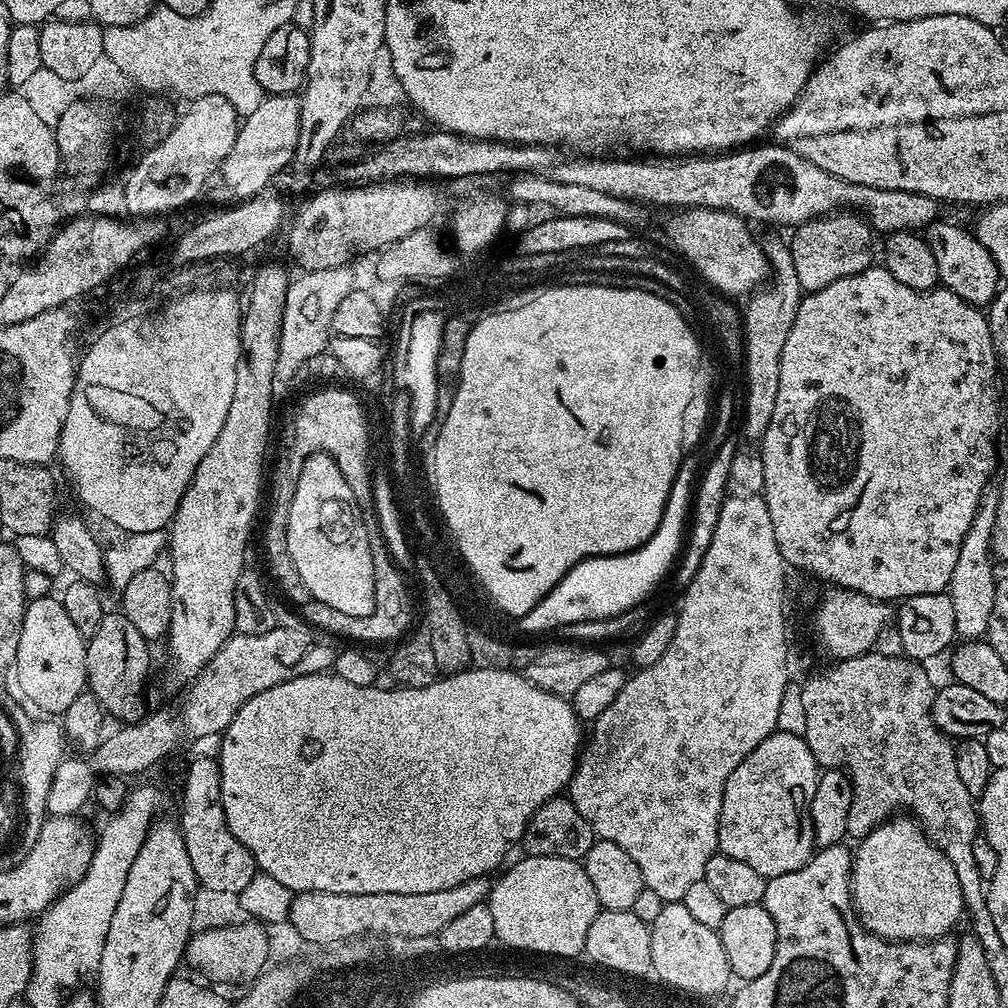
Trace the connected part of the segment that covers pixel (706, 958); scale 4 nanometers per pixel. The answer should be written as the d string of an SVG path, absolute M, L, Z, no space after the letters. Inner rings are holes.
M665 902L650 927L652 972L661 985L672 990L681 988L684 992L693 992L691 995L696 998L716 996L727 986L730 969L726 950L722 950L719 931L710 926L701 926L682 902Z

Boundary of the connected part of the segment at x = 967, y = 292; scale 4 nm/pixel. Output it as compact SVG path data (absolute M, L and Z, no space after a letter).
M937 218L928 225L926 239L931 252L934 253L934 262L938 262L938 278L943 287L948 288L958 298L967 304L987 306L1002 287L1002 277L994 258L990 258L990 250L978 242L978 238L971 231L959 228L948 220Z

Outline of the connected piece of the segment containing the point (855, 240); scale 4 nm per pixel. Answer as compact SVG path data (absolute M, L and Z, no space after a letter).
M844 210L831 216L820 216L799 225L790 239L794 271L798 282L805 293L822 290L838 278L850 278L862 270L873 267L872 236L874 229L863 215Z

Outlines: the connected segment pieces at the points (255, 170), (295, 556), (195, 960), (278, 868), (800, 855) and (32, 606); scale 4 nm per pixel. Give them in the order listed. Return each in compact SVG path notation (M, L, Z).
M269 95L267 98L261 100L256 108L251 109L243 117L240 132L236 135L234 146L230 150L230 154L226 154L226 158L220 164L218 181L220 180L220 196L224 199L224 202L243 202L251 198L251 196L256 196L259 192L265 191L271 185L268 183L280 171L283 173L291 165L299 137L300 105L291 95Z
M311 455L305 462L290 502L285 546L289 548L289 558L305 582L311 599L354 617L374 611L376 591L372 547L354 490L350 490L350 482L342 478L342 470L338 470L332 456Z
M247 918L241 924L193 931L188 937L188 947L184 950L183 959L194 971L201 972L205 976L201 976L205 981L215 982L217 985L240 984L243 980L252 982L264 972L270 960L267 927L263 923Z
M469 668L462 672L454 672L445 675L443 678L438 678L430 686L422 686L421 688L399 686L394 690L378 690L373 687L359 688L352 685L351 682L346 682L346 678L338 678L335 674L296 676L293 680L287 680L278 686L270 686L270 690L262 690L262 694L250 698L244 703L242 710L238 710L234 722L230 722L228 729L222 733L218 753L222 810L226 814L228 829L235 834L238 842L242 842L242 846L246 846L250 850L250 854L256 859L257 869L270 874L270 878L278 878L278 882L282 882L282 886L286 886L294 894L297 892L313 892L314 890L322 890L330 894L434 894L434 890L450 890L454 886L462 886L462 882L470 882L479 876L488 876L492 874L492 871L495 873L509 859L507 856L511 854L512 847L515 844L517 847L523 841L526 822L530 822L530 818L534 818L534 810L538 810L538 806L542 806L550 798L561 795L576 773L576 761L582 751L580 728L582 728L582 721L576 717L575 710L565 697L556 696L554 693L542 690L538 686L534 686L528 680L527 675L506 668Z
M779 730L767 736L726 778L717 849L730 858L738 858L738 862L747 862L758 874L769 878L802 870L816 848L810 802L817 775L816 759L803 736Z
M49 594L29 599L28 609L22 618L14 665L14 680L16 676L16 684L21 692L19 695L37 713L63 714L74 703L74 698L86 690L87 649L86 637L78 634L78 626L74 626L74 622L66 615L59 598Z

